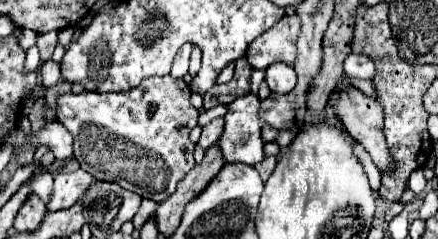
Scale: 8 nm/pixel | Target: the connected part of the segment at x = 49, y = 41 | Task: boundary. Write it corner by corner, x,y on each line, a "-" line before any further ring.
56,31
38,34
36,45
40,48
40,57
42,61
48,61
48,59
52,57
54,47
56,47
56,37
58,37

